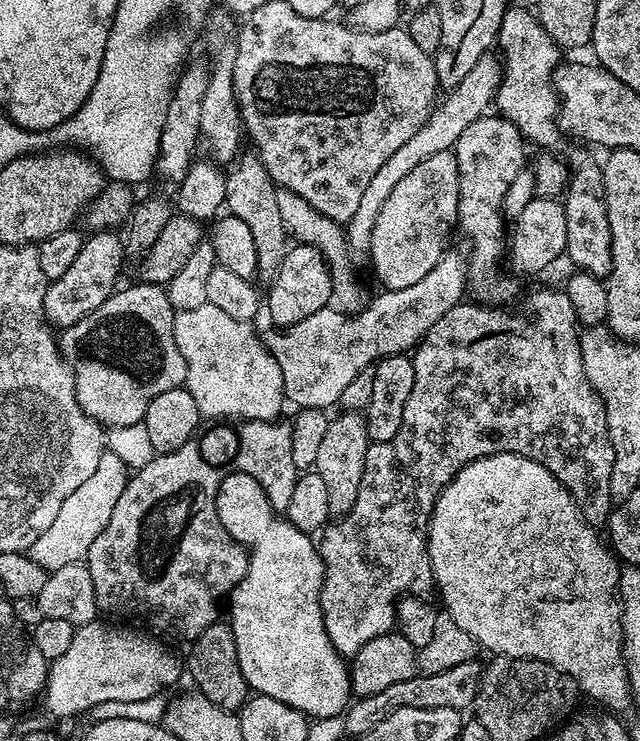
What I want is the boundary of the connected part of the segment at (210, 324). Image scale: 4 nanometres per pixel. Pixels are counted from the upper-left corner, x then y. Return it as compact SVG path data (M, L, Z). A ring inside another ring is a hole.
M209 303L202 306L194 306L192 310L179 310L173 315L172 321L174 322L174 342L178 342L178 350L186 362L184 384L189 394L194 398L194 402L198 402L198 410L201 417L216 416L212 418L223 418L228 422L239 422L242 420L274 420L281 415L279 413L280 407L286 404L282 370L279 369L278 362L275 361L275 358L265 347L265 341L262 339L261 333L256 333L249 321L230 318L230 314L225 314L223 310L218 310L218 306Z

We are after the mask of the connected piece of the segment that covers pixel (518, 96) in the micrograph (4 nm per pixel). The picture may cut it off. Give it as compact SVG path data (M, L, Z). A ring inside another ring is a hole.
M510 6L502 18L502 26L498 37L499 55L502 57L502 75L496 91L494 108L505 120L510 121L524 135L525 141L541 144L544 150L555 149L555 144L562 139L559 123L554 119L554 92L550 87L550 73L562 63L562 50L552 41L550 34L542 30L540 21L531 11Z

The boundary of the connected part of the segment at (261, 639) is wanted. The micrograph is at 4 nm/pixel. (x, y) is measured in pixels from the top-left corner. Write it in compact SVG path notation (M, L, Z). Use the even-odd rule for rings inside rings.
M231 472L222 478L216 495L216 509L222 526L237 542L250 549L246 574L230 597L230 627L238 650L238 666L242 666L249 689L278 702L286 702L286 706L312 720L341 715L352 696L352 683L348 677L350 668L326 634L320 609L324 563L317 541L309 533L298 531L283 515L275 514L262 486L250 474Z

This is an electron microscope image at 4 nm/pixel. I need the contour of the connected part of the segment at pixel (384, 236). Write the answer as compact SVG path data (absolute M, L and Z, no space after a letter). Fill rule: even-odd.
M455 151L434 154L434 158L426 158L398 186L394 186L386 202L382 202L382 210L378 210L378 222L374 222L374 234L372 235L372 268L376 271L376 276L381 280L385 289L394 291L401 290L402 287L412 286L414 282L419 282L426 274L430 273L449 247L448 235L452 228L458 224L458 202L460 201L460 191L458 190L458 162Z

